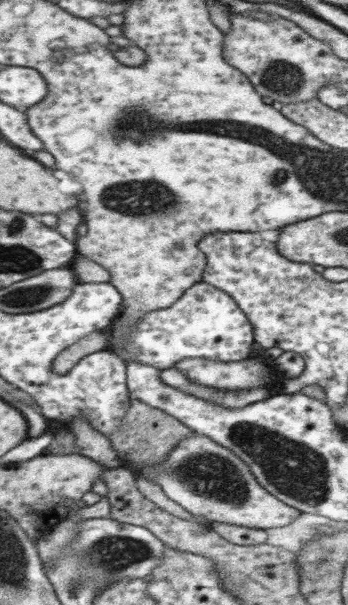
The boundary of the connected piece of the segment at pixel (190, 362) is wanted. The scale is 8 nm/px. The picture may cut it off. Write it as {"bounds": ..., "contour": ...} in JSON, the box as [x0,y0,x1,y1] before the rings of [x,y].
{"bounds":[173,355,285,390],"contour":[[[250,355],[238,362],[222,362],[205,358],[185,358],[173,364],[180,372],[183,372],[190,382],[196,382],[200,386],[217,388],[217,390],[249,390],[250,388],[277,389],[284,385],[285,376],[280,374],[274,359],[262,355]]]}

